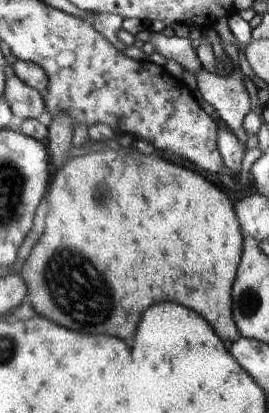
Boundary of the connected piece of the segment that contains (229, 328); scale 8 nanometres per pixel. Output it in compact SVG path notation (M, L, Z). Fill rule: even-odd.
M127 148L125 154L105 150L102 152L94 151L82 157L73 157L65 166L57 170L48 189L49 207L43 234L38 242L32 246L18 272L28 288L27 301L30 302L37 315L55 322L59 326L65 326L69 330L81 332L81 334L111 334L111 336L127 340L127 338L135 336L139 318L149 306L153 306L157 302L177 302L185 308L195 310L199 316L203 316L215 334L225 343L232 344L240 337L239 329L232 315L231 291L241 260L244 236L234 211L233 201L211 180L205 180L201 174L191 172L183 166L177 166L161 156L149 156L149 160L147 160L145 154L139 154L137 150Z

